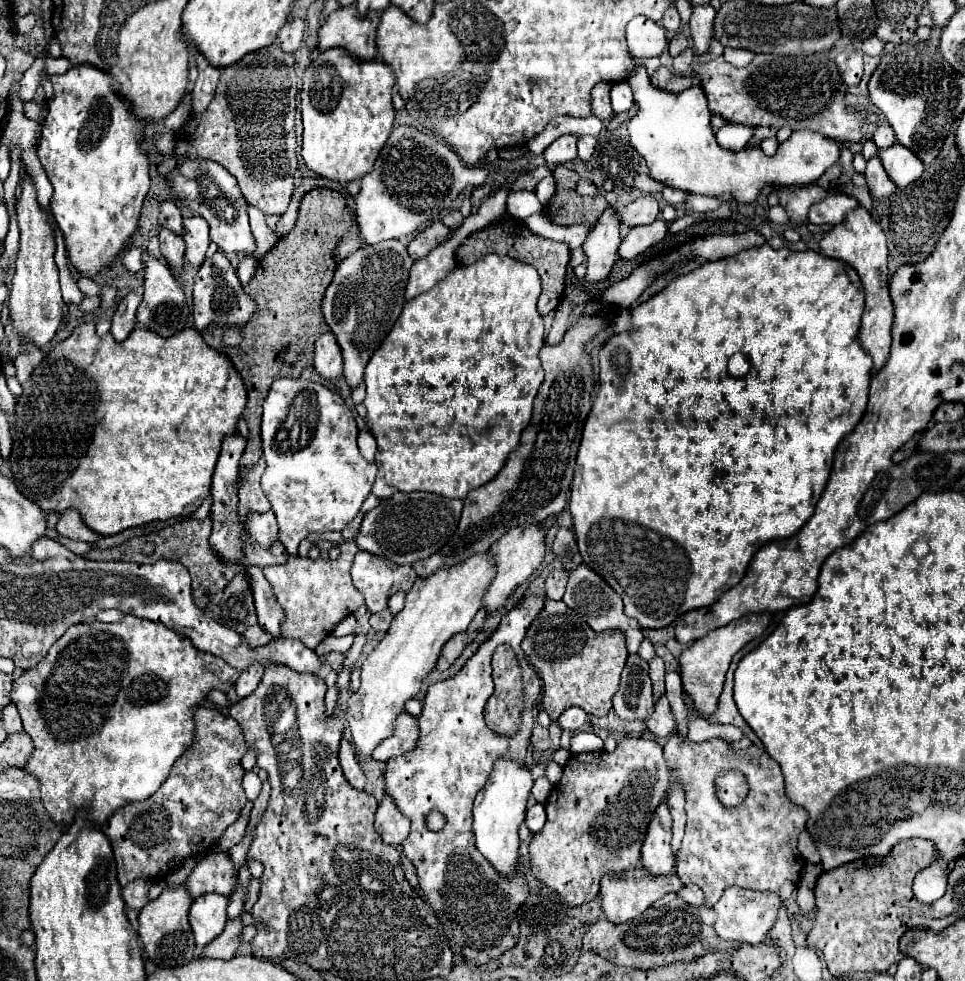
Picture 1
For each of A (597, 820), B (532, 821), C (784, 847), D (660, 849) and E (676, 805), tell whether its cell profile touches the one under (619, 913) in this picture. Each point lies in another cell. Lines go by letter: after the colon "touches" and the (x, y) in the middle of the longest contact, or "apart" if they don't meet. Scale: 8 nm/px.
A: touches (614, 872)
B: apart
C: touches (678, 877)
D: touches (655, 874)
E: apart

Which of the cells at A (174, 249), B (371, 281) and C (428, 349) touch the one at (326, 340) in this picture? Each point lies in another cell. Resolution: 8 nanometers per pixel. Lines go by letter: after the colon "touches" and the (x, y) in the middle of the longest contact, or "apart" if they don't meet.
A: apart
B: touches (340, 350)
C: apart

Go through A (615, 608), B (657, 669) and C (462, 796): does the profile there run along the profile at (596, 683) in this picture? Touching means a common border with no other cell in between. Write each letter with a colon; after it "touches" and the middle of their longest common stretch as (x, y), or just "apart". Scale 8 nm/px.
A: touches (592, 627)
B: apart
C: touches (528, 657)

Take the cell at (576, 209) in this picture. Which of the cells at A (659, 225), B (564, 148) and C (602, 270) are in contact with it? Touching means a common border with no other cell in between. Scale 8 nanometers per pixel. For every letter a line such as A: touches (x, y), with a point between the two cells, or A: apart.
A: apart
B: touches (560, 164)
C: touches (599, 214)

